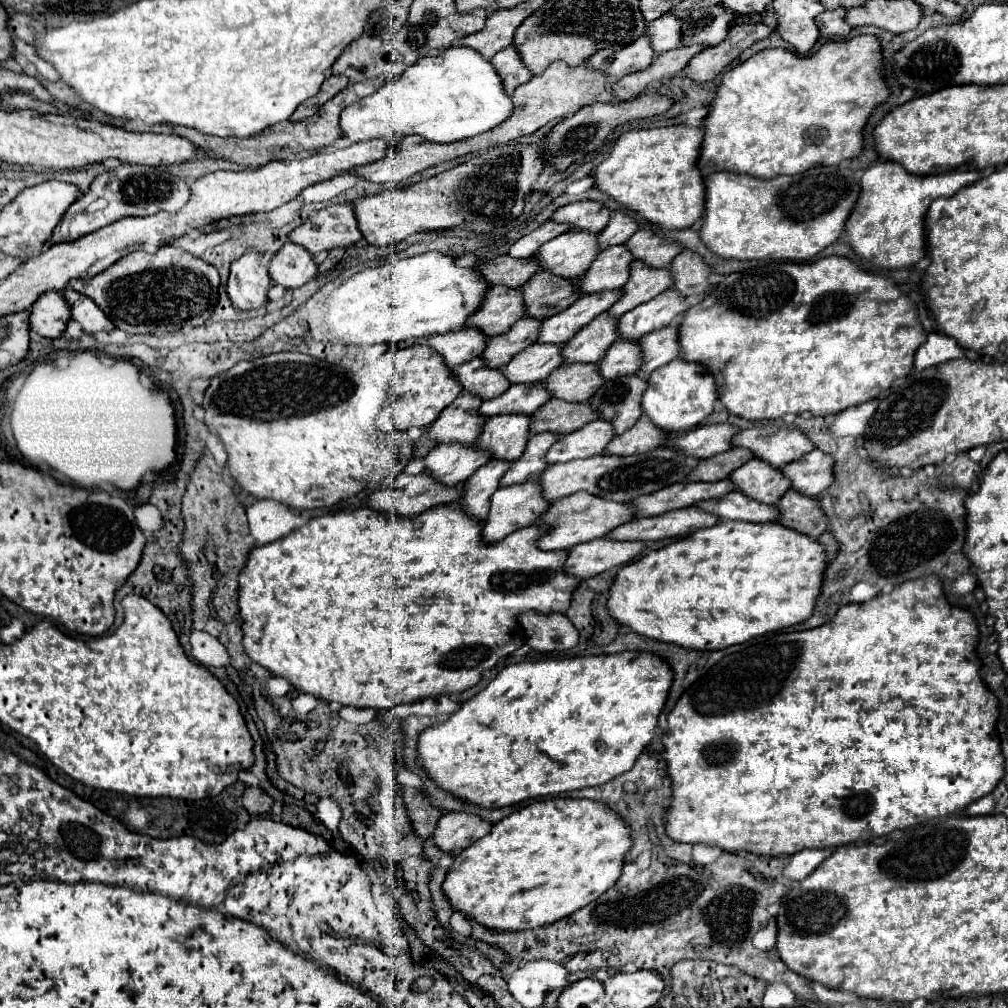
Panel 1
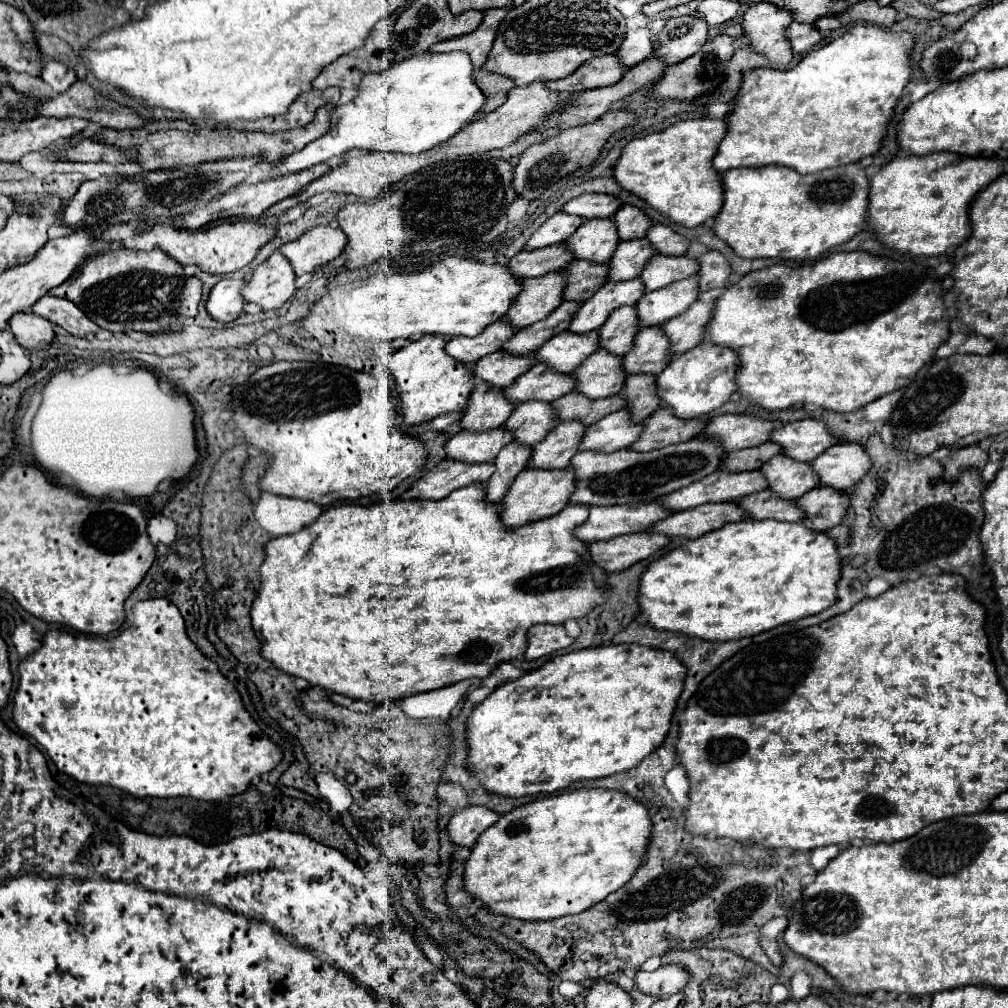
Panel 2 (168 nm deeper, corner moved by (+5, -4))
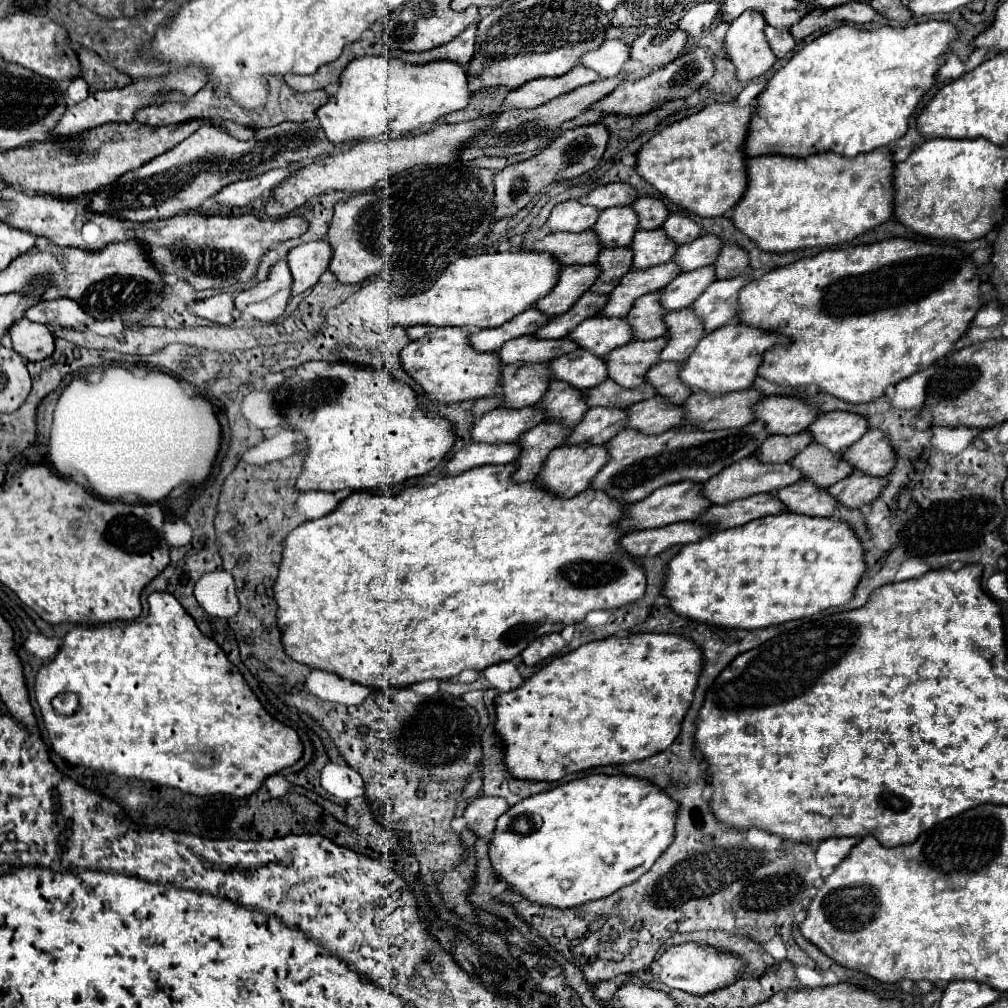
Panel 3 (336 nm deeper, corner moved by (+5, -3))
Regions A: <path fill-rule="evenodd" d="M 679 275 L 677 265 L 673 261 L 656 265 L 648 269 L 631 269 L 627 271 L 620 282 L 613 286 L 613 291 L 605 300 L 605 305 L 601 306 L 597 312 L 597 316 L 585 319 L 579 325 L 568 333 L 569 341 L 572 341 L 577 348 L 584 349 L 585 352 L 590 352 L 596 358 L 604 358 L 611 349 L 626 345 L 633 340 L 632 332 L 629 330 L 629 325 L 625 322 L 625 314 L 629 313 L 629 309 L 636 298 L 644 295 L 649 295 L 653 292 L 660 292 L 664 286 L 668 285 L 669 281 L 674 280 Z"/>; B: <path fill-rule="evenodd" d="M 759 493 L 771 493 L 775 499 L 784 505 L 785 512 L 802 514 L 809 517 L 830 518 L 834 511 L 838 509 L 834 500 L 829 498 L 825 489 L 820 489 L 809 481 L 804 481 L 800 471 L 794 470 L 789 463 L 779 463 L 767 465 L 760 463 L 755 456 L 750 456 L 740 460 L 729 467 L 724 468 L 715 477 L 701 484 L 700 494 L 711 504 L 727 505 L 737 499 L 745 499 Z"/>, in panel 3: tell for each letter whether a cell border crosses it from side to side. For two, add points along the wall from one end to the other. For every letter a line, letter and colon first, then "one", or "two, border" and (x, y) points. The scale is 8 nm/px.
A: two, border (597, 316), (611, 317), (624, 318)
B: two, border (802, 480), (777, 488), (772, 493)

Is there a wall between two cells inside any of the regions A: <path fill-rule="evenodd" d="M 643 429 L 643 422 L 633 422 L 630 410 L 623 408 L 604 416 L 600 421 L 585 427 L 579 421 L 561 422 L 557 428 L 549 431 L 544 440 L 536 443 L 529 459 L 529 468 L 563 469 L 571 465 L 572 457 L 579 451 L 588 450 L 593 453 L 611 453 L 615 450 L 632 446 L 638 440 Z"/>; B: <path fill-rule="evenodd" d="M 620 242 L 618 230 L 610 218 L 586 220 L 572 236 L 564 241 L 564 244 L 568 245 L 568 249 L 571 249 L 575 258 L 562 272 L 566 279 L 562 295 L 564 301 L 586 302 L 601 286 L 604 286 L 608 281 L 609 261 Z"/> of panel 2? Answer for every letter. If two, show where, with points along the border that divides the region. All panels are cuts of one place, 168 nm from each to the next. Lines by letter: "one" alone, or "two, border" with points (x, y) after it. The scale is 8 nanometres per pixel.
A: two, border (587, 427), (577, 447), (579, 450)
B: two, border (575, 259), (592, 261), (608, 263)

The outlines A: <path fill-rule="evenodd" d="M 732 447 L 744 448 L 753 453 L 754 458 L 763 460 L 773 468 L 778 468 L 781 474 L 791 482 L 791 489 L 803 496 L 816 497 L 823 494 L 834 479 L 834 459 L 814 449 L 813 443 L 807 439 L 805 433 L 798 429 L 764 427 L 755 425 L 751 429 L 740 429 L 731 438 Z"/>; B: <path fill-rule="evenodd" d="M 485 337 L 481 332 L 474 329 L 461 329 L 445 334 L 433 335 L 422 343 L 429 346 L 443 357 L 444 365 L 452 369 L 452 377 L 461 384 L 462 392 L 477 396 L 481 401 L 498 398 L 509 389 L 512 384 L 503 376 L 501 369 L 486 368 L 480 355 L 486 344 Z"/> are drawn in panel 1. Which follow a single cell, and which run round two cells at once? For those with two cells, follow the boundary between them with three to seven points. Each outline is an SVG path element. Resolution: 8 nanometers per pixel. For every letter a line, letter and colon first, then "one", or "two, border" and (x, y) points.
A: two, border (814, 449), (786, 463), (780, 469)
B: two, border (479, 357), (469, 359), (452, 369)

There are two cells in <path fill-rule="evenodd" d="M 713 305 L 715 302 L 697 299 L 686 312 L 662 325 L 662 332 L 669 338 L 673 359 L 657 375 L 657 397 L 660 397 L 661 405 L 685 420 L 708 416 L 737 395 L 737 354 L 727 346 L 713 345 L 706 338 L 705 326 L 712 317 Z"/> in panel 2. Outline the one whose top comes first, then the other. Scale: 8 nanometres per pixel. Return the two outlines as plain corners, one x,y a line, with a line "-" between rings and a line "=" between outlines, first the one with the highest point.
697,299
683,314
670,318
662,325
662,332
669,338
670,354
683,354
705,341
705,326
712,317
715,302
=
706,339
692,350
673,356
671,363
657,375
657,397
660,397
661,405
669,407
676,417
687,420
708,416
720,409
724,403
736,398
738,366
737,354
733,353
733,350
728,349
727,346
713,345
713,342

